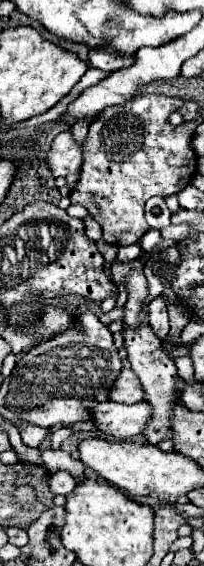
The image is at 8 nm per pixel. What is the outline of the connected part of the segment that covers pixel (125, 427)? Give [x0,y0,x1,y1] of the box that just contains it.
[88,402,150,440]

